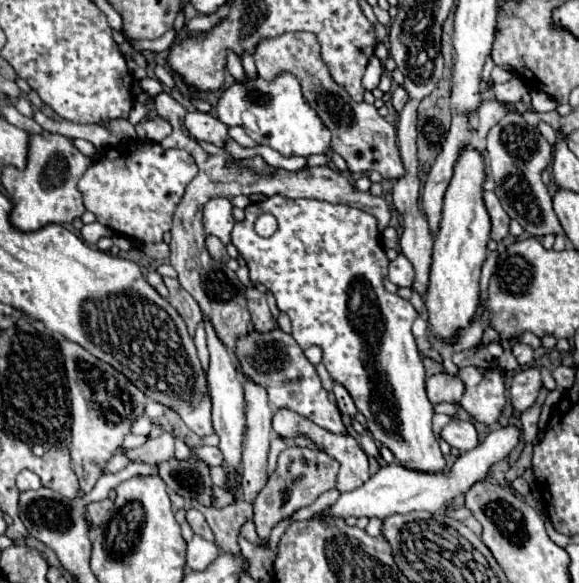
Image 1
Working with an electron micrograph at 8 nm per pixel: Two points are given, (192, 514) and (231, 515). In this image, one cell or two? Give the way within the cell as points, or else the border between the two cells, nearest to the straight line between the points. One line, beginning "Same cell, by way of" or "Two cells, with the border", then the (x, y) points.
Two cells, with the border (188, 507), (194, 507), (203, 513), (209, 527), (213, 530), (215, 542)

